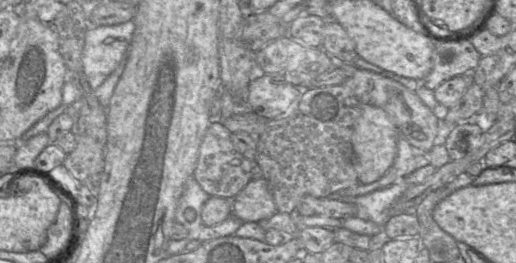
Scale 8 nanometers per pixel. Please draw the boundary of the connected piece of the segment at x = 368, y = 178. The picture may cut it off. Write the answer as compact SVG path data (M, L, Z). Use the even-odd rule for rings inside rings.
M360 103L360 115L352 134L354 169L360 184L371 184L387 172L396 157L399 136L398 128L384 110Z

